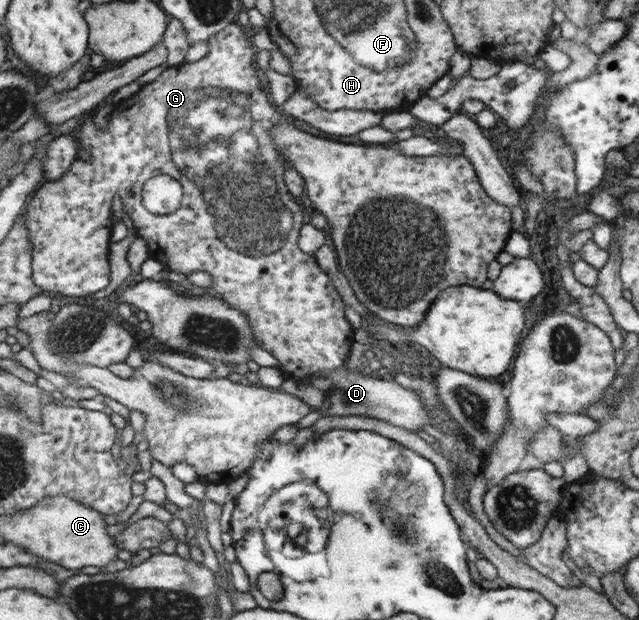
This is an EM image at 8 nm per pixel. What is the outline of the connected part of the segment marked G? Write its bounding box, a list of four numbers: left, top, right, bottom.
[25,23,352,381]

